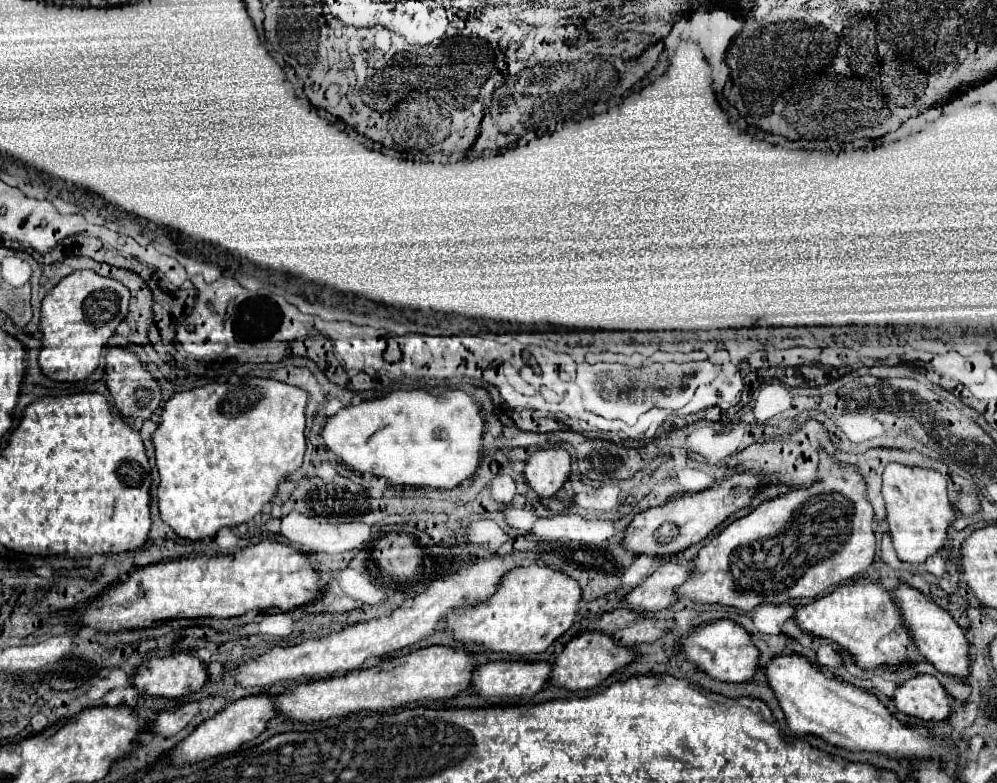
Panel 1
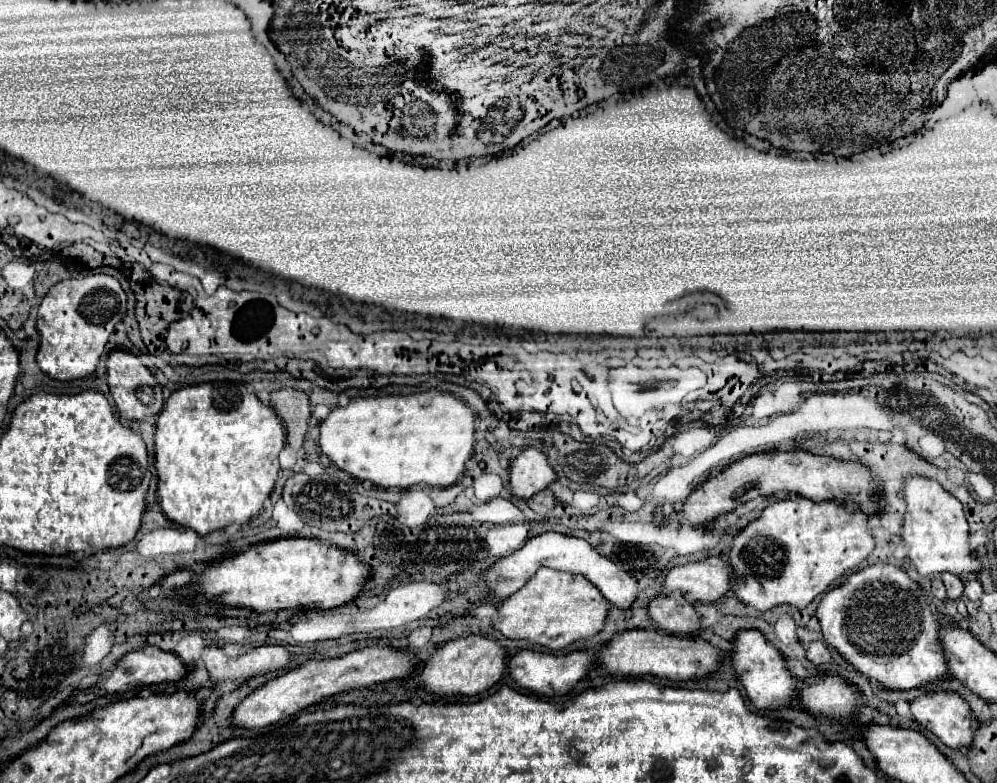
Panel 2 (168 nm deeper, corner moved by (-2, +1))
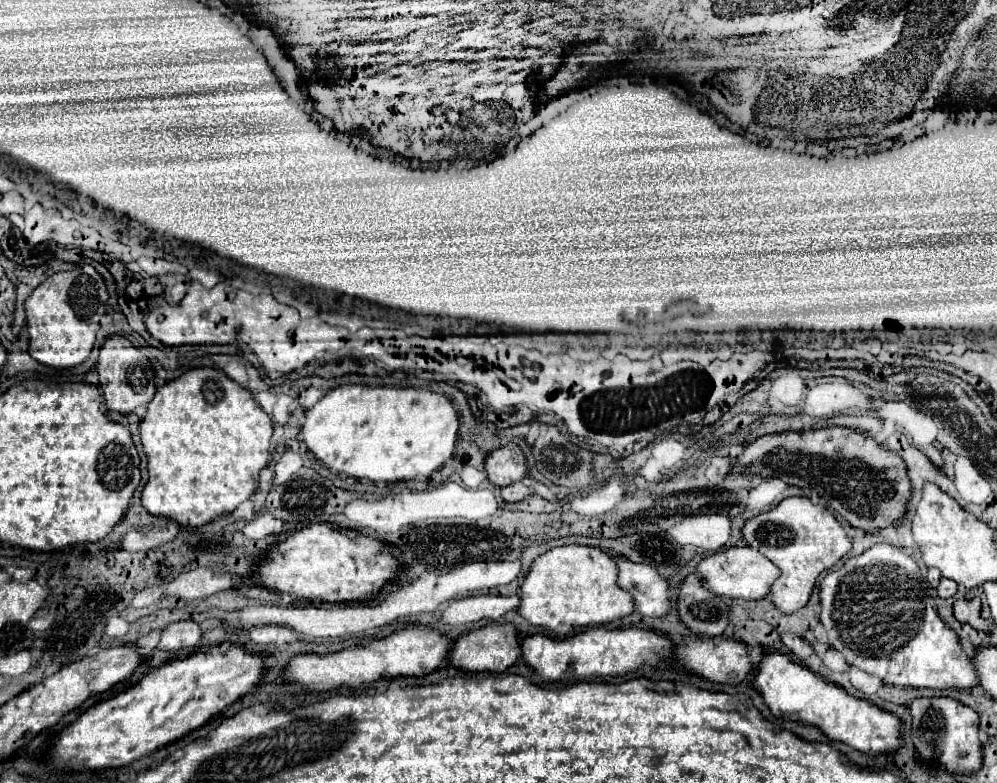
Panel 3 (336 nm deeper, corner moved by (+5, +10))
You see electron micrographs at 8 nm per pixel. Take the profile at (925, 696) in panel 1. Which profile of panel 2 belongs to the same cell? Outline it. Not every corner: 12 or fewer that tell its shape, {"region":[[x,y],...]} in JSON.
{"region":[[957,692],[911,702],[915,720],[945,746],[973,746],[975,720]]}

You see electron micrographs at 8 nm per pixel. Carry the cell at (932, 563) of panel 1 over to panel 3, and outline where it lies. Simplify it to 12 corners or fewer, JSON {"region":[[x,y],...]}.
{"region":[[940,579],[938,595],[954,597],[958,585],[954,581]]}

